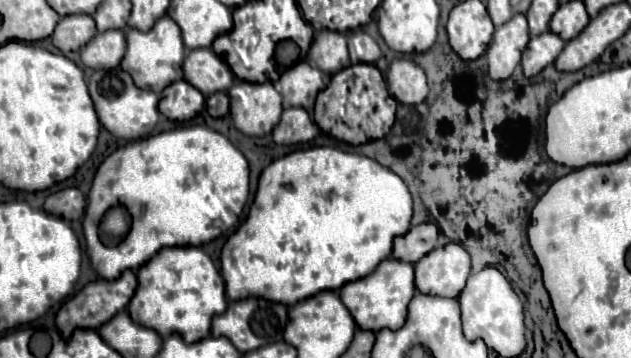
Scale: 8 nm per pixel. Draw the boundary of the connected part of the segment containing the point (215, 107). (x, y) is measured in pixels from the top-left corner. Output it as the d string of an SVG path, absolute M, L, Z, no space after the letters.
M216 92L206 98L206 110L214 118L222 118L228 114L228 96L224 92Z

